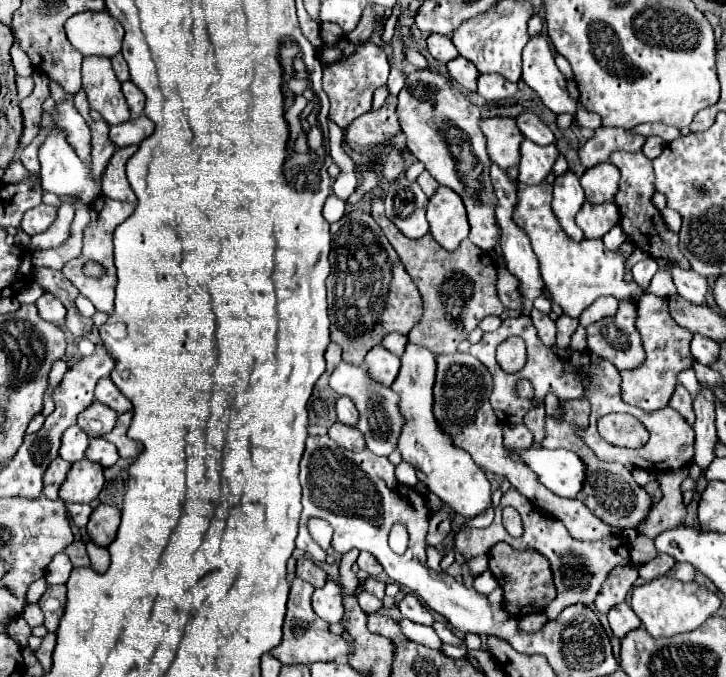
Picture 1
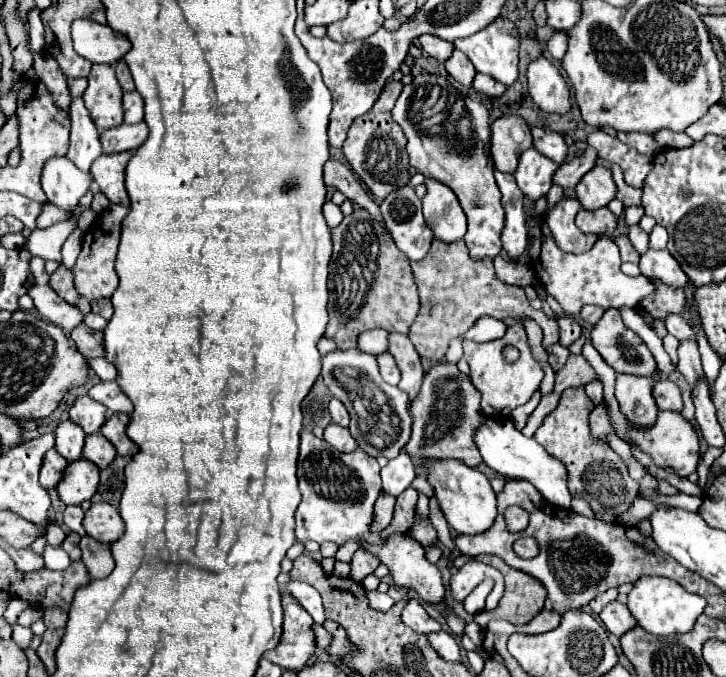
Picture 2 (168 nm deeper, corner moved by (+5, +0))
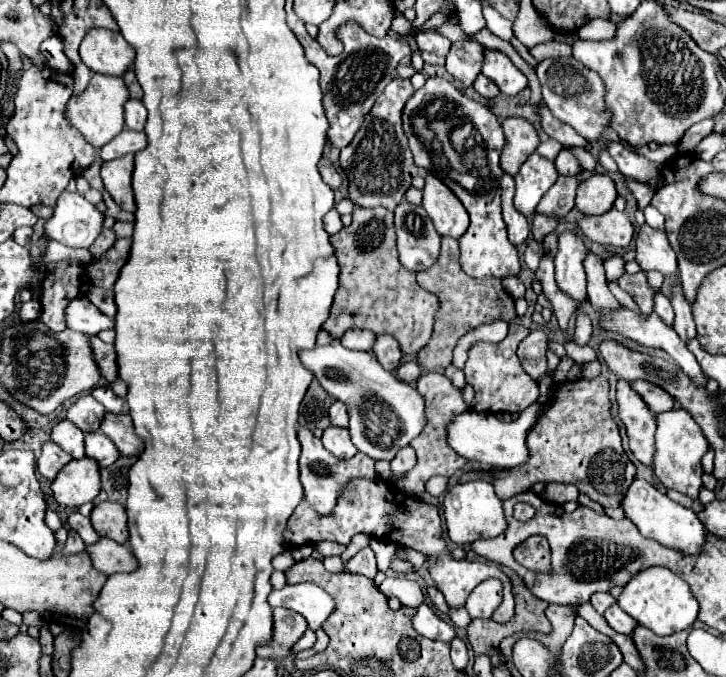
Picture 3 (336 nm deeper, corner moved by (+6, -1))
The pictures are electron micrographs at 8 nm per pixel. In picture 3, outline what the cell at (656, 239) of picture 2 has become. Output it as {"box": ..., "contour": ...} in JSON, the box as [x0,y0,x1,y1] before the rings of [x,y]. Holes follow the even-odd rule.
{"box":[643,205,663,229],"contour":[[[647,205],[647,207],[643,209],[643,213],[645,213],[645,221],[647,221],[651,227],[663,229],[663,215],[661,215],[653,205]]]}

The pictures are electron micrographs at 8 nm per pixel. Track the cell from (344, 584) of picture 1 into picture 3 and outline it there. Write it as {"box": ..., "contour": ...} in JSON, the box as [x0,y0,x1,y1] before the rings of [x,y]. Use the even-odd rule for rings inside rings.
{"box":[341,535,371,561],"contour":[[[355,535],[353,539],[351,539],[351,543],[347,545],[347,549],[343,551],[343,555],[341,555],[341,559],[343,561],[347,561],[347,559],[351,559],[359,549],[363,549],[363,547],[367,547],[369,545],[369,541],[371,541],[371,537],[369,535]]]}

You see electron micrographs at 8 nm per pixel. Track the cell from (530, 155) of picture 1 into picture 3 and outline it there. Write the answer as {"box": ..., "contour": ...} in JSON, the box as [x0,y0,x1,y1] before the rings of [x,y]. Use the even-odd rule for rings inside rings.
{"box":[515,153,559,217],"contour":[[[533,153],[515,175],[517,193],[515,193],[515,207],[523,215],[531,217],[535,213],[537,203],[541,197],[549,191],[549,187],[557,181],[559,173],[555,169],[555,163],[541,157],[539,153]]]}

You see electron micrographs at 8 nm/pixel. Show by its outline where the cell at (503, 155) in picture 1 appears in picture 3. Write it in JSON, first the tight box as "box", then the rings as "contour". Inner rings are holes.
{"box":[501,117,539,175],"contour":[[[509,117],[501,125],[505,133],[505,147],[501,151],[501,169],[509,175],[515,175],[521,163],[525,163],[525,159],[539,147],[539,135],[535,127],[521,117]]]}

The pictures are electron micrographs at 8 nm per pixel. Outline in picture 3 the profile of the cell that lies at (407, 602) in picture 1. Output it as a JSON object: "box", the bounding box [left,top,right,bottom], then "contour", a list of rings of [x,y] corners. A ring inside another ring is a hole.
{"box":[413,605,455,641],"contour":[[[419,605],[417,613],[413,617],[413,627],[429,637],[429,639],[439,639],[439,641],[451,641],[455,637],[455,629],[449,621],[441,619],[429,605]]]}

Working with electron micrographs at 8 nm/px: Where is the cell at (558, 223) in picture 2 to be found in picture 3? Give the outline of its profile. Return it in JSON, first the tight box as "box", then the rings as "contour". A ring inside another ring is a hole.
{"box":[555,231,587,303],"contour":[[[565,231],[559,235],[559,251],[555,255],[555,281],[561,291],[565,291],[577,303],[583,303],[587,299],[587,277],[581,263],[585,251],[585,243],[575,233]]]}

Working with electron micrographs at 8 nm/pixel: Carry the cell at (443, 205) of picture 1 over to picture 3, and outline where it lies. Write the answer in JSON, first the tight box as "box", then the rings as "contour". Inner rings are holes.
{"box":[423,175,469,239],"contour":[[[435,175],[425,177],[423,207],[429,213],[435,229],[441,235],[449,235],[453,239],[459,239],[469,227],[469,215],[467,215],[463,203]]]}

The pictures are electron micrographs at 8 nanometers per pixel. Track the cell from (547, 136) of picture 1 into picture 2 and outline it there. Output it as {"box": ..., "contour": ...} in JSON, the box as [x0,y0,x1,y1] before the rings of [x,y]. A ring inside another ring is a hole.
{"box":[530,128,568,164],"contour":[[[530,128],[530,130],[532,130],[532,138],[534,138],[534,148],[540,154],[556,160],[558,164],[562,164],[566,160],[568,146],[558,132],[548,130],[548,128]]]}

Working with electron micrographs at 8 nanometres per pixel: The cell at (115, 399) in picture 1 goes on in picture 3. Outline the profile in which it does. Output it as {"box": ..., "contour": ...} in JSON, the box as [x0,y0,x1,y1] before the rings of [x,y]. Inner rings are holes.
{"box":[91,385,123,413],"contour":[[[101,385],[101,387],[95,387],[93,393],[91,393],[109,413],[121,413],[123,411],[123,401],[111,391],[109,385]]]}

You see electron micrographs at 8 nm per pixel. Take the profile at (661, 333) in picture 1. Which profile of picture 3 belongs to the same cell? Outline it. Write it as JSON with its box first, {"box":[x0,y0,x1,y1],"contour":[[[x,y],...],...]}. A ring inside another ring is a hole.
{"box":[617,379,657,469],"contour":[[[623,379],[617,383],[617,405],[619,405],[619,417],[627,427],[631,453],[639,463],[653,469],[655,429],[657,429],[655,413],[649,411],[645,401]]]}

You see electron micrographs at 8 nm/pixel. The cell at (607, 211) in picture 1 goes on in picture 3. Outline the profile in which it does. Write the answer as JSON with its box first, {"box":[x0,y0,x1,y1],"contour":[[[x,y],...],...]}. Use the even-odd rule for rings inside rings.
{"box":[579,209,633,249],"contour":[[[617,209],[607,211],[605,215],[587,215],[579,221],[583,235],[599,245],[613,245],[627,249],[633,239],[633,225],[629,217]]]}

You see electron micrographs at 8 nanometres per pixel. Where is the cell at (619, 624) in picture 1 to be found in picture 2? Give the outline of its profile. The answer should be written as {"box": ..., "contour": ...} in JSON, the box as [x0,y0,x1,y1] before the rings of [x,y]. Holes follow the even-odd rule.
{"box":[600,602,636,636],"contour":[[[610,602],[602,612],[600,612],[600,618],[604,622],[604,626],[608,628],[608,632],[616,634],[616,636],[622,636],[624,632],[632,630],[636,626],[636,620],[634,616],[630,614],[628,606],[622,604],[622,602]]]}

